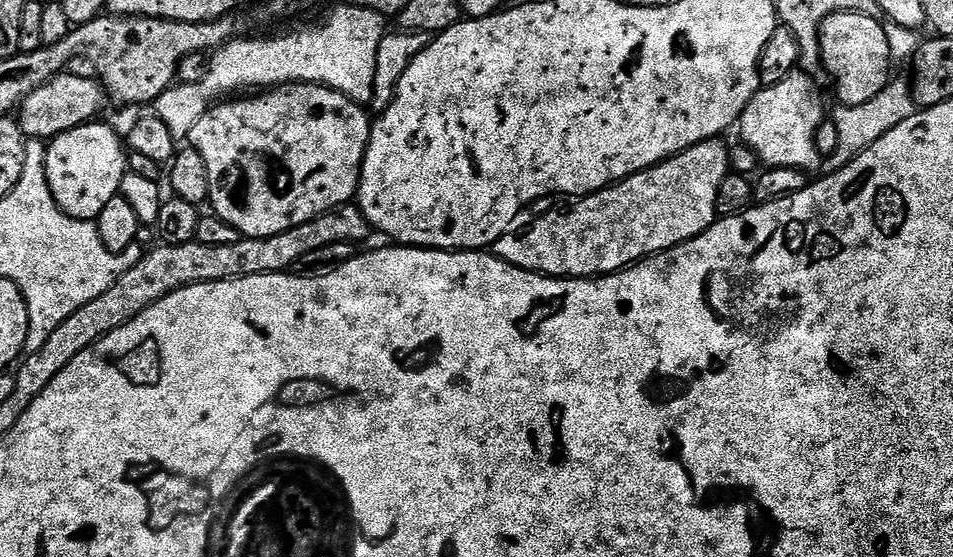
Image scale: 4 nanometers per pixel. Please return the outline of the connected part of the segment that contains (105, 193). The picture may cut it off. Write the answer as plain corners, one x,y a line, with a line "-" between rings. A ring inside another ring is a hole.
89,122
52,137
44,153
50,194
54,194
57,206
76,220
95,221
106,202
117,196
122,178
129,171
129,153
121,133
119,136
110,125
100,123

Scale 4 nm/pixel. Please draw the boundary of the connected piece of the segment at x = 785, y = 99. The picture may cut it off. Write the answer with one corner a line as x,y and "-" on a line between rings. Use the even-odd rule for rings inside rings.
797,70
782,78
782,82
763,85
750,98
738,121
739,139
752,147
761,165
816,170
822,161
816,148
816,130
825,119
824,100
815,82
803,70

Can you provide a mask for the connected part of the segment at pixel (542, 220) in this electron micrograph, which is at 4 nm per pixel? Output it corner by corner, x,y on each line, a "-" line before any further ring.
720,138
703,140
701,144
690,146
685,152
663,160
653,168
609,184
600,192
589,192
587,196
573,199
569,208
552,208
542,213
525,232
509,230
499,236
494,245
494,255
527,272
561,278
595,278
619,272
621,268
655,256
657,252
665,252
668,248
684,244
705,232
718,219
718,186
722,186
722,178
726,178
730,171
729,145
723,142

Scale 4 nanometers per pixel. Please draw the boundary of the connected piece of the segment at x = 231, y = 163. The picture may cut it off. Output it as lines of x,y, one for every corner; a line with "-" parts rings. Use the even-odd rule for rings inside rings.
286,84
253,96
256,96
253,100
236,100
240,98
232,98
229,99
232,100
229,104
217,103
212,106
217,106
217,108
212,108
205,116
197,118
196,125
192,128
190,144
191,147
198,150
198,154
202,154
202,159
206,162
206,170
210,173
208,200
210,205
212,204
211,211
230,226
234,226
234,230
238,230
241,237
257,240
258,238
277,236
298,227
300,224
306,224
315,216
321,216
323,212
329,212
329,210
336,208
340,204
349,203
357,195
360,186
360,167
364,165
364,155
370,142
373,121
370,119
369,113
361,105
344,96
340,91
322,84

